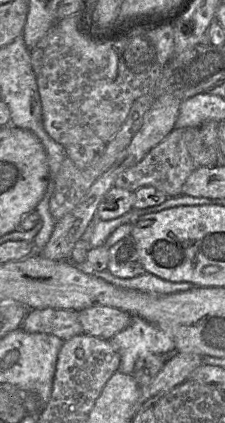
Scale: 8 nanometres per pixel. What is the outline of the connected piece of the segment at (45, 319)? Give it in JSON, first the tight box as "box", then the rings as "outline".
{"box":[21,308,83,341],"outline":[[[56,308],[29,310],[21,327],[28,333],[53,334],[63,341],[83,334],[83,327],[76,310]]]}

